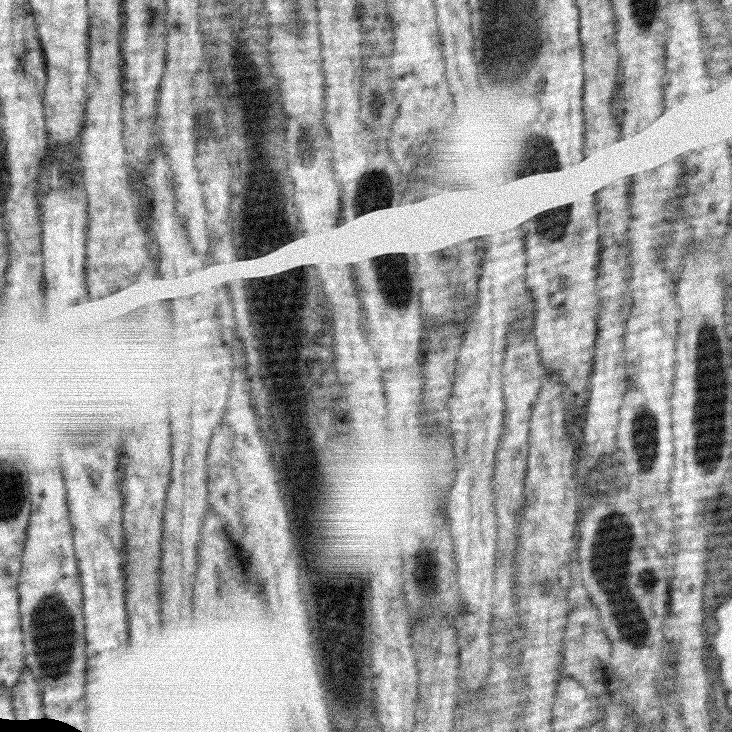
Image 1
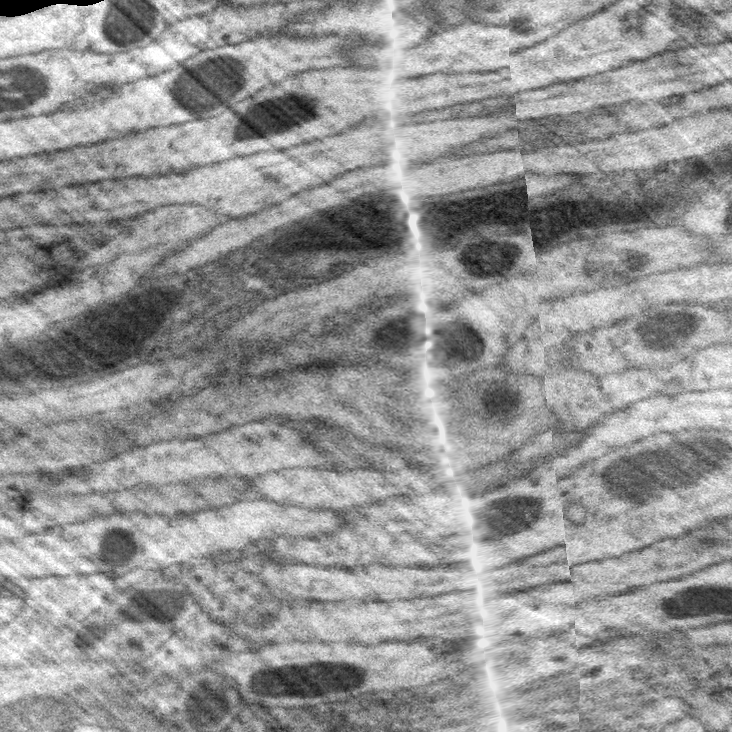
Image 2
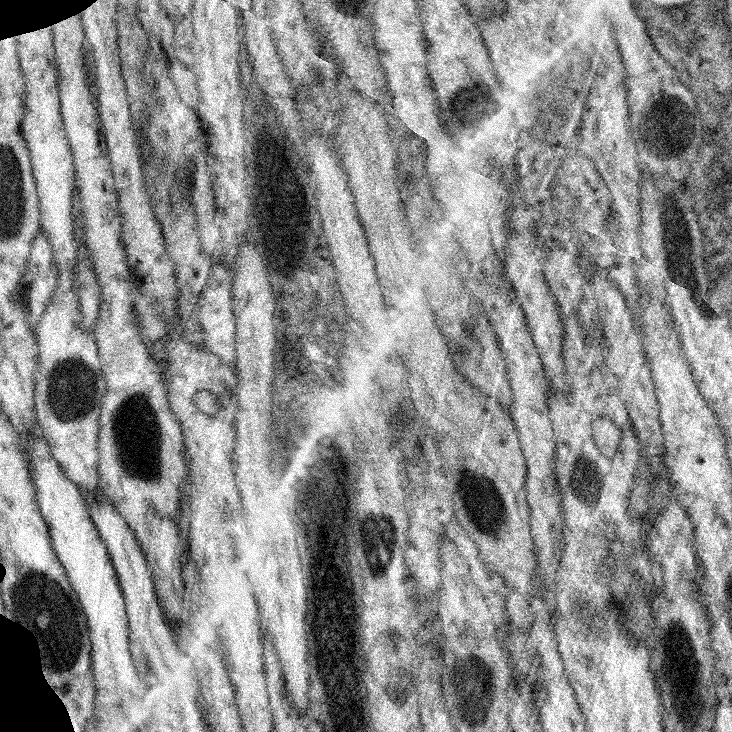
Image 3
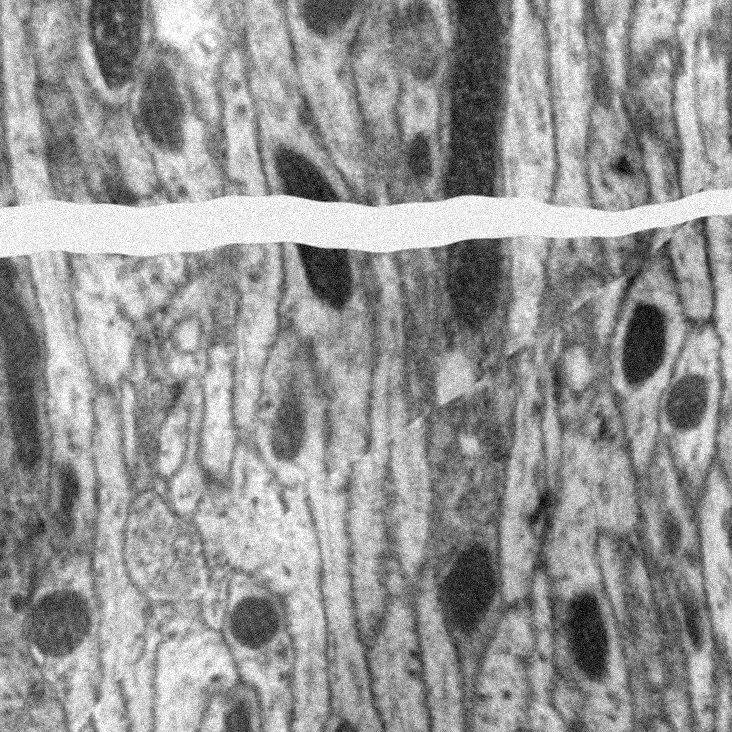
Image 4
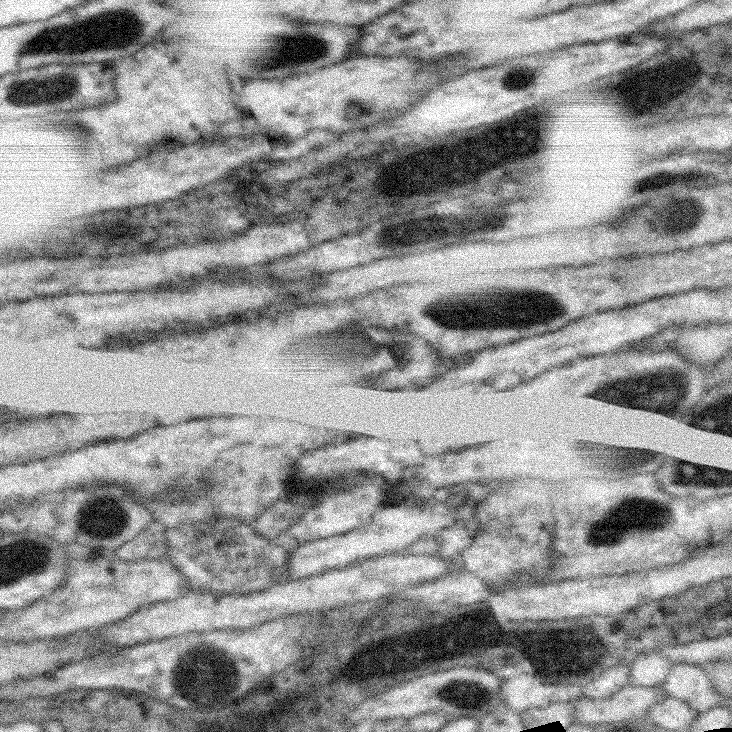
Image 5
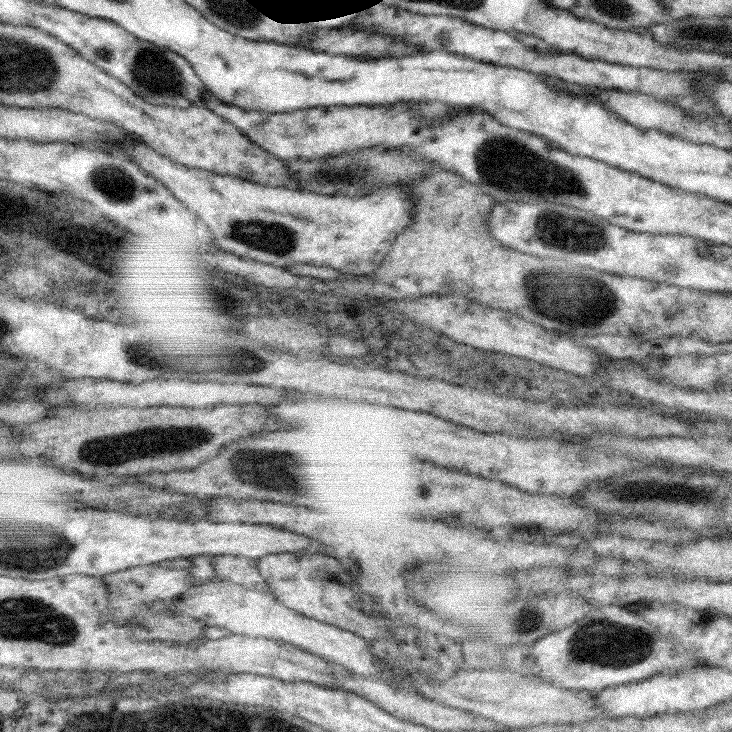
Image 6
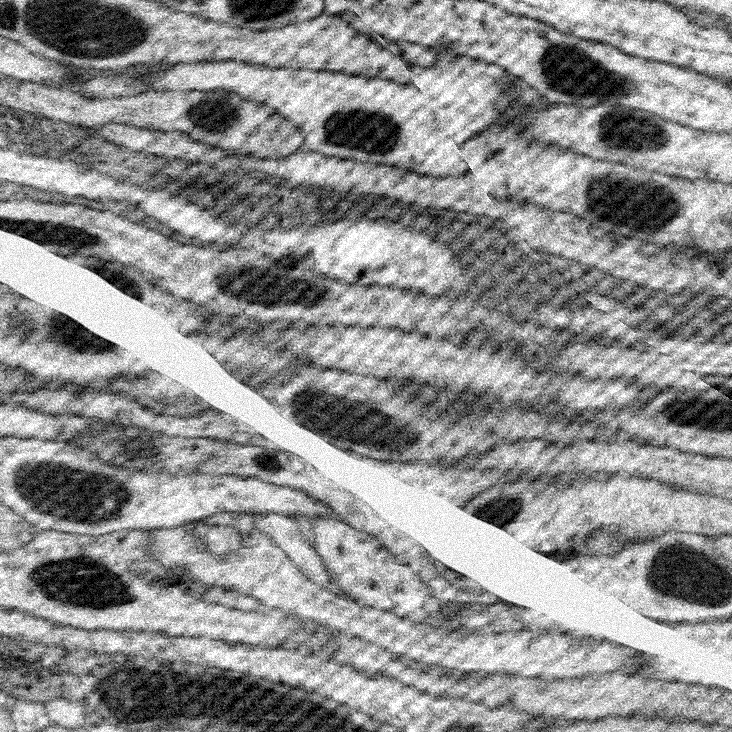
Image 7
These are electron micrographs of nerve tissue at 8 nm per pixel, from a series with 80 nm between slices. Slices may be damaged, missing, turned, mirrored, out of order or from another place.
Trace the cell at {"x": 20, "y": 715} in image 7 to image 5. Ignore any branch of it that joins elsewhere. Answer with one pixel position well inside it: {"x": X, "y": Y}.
{"x": 686, "y": 682}

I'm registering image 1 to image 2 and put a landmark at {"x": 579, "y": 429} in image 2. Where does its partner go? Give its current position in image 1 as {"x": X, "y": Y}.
{"x": 444, "y": 89}

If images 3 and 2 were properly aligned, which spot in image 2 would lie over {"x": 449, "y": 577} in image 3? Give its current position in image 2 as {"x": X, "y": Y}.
{"x": 561, "y": 353}

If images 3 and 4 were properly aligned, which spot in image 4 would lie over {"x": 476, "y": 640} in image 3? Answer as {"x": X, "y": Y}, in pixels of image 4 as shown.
{"x": 319, "y": 52}

